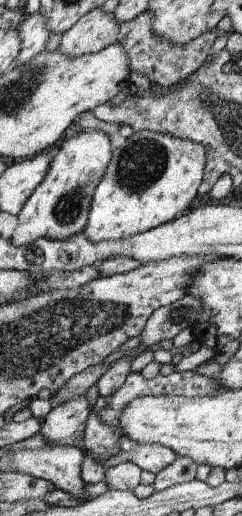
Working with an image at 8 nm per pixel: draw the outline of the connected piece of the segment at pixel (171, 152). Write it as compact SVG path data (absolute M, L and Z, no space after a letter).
M146 129L134 131L114 150L114 158L96 187L82 234L89 241L126 240L182 216L199 195L206 153L199 142Z

